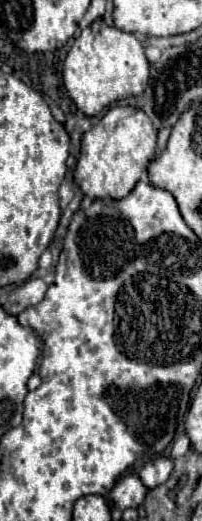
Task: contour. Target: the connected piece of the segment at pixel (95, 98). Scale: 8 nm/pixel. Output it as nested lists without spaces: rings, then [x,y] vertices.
[[[102,20],[92,22],[74,40],[62,70],[68,96],[86,116],[100,114],[108,104],[130,96],[140,96],[148,86],[148,60],[134,34],[106,26]]]

